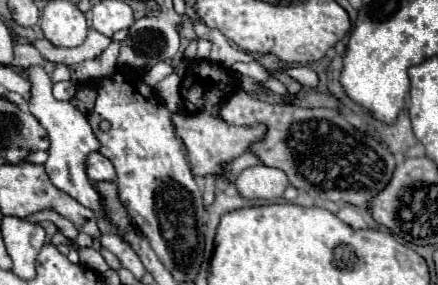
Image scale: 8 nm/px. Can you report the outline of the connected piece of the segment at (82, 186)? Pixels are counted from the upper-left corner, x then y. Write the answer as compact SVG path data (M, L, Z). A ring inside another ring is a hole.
M32 68L32 72L16 72L18 76L24 76L24 80L30 82L30 112L38 118L38 122L46 128L48 136L50 136L50 150L48 150L48 160L44 164L48 178L52 180L52 184L70 194L74 200L78 200L80 204L92 208L94 212L102 210L100 204L100 194L94 190L92 180L86 176L86 154L98 150L98 140L92 134L92 128L86 120L86 116L72 104L72 102L60 102L52 96L52 80L48 76L48 72L44 72L44 68Z

